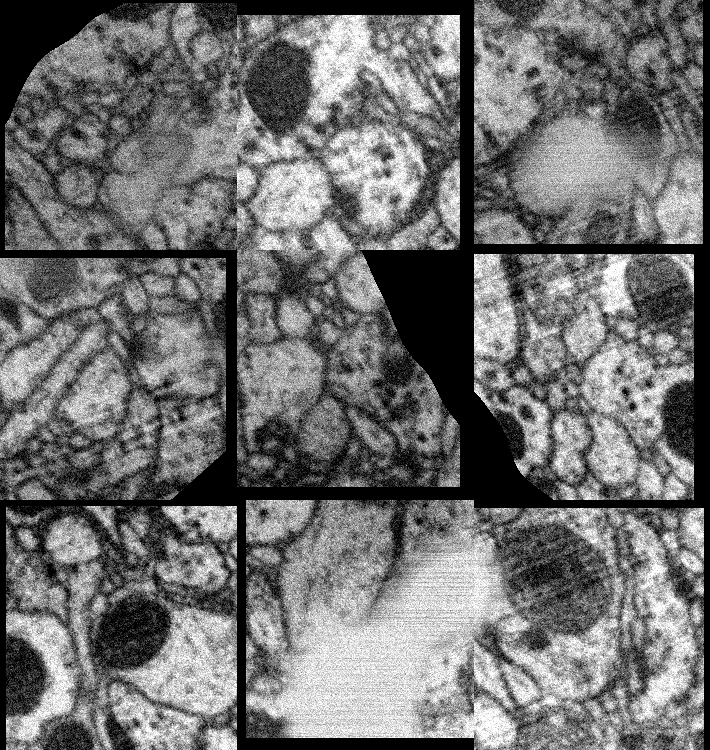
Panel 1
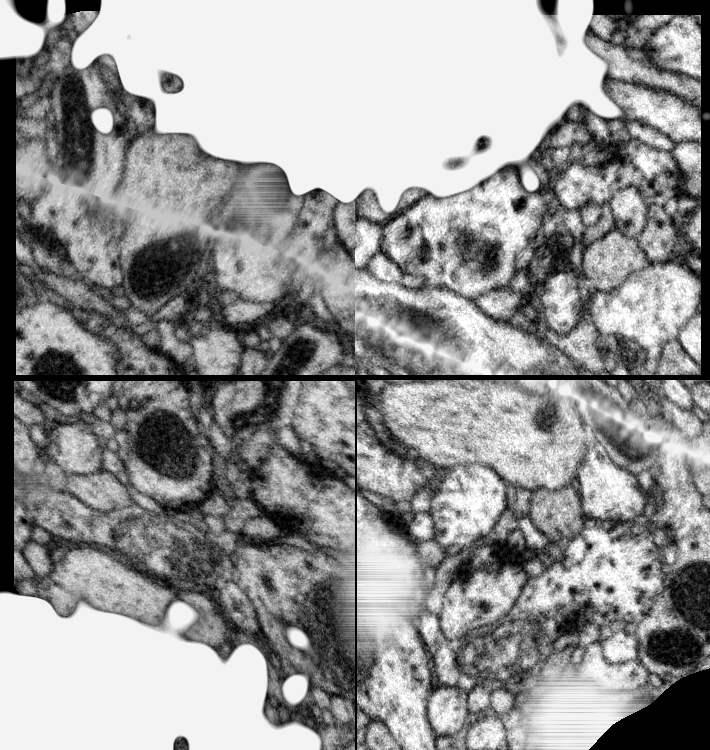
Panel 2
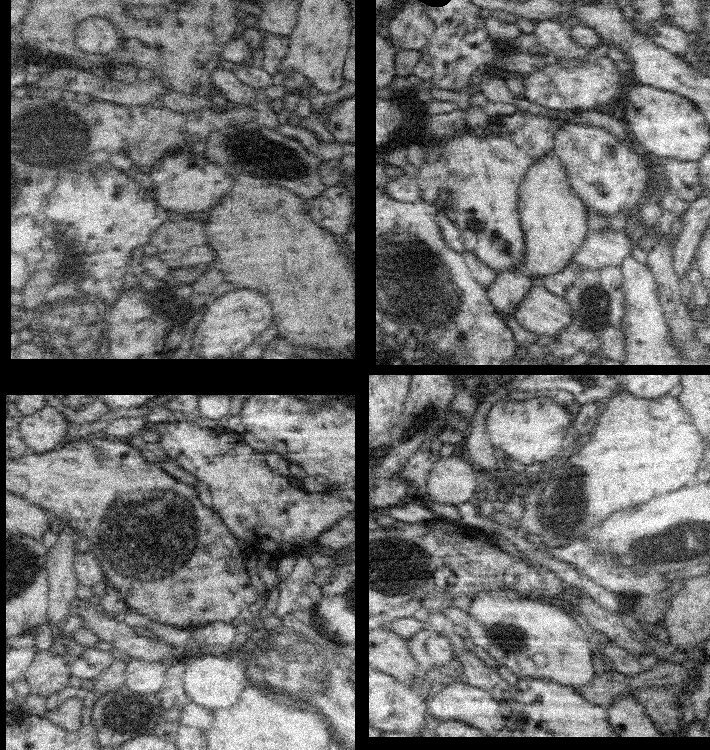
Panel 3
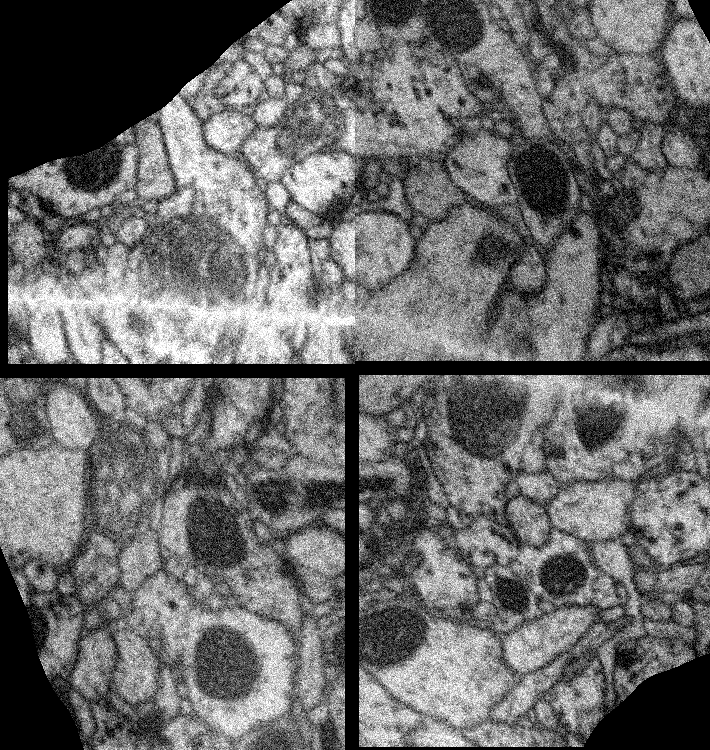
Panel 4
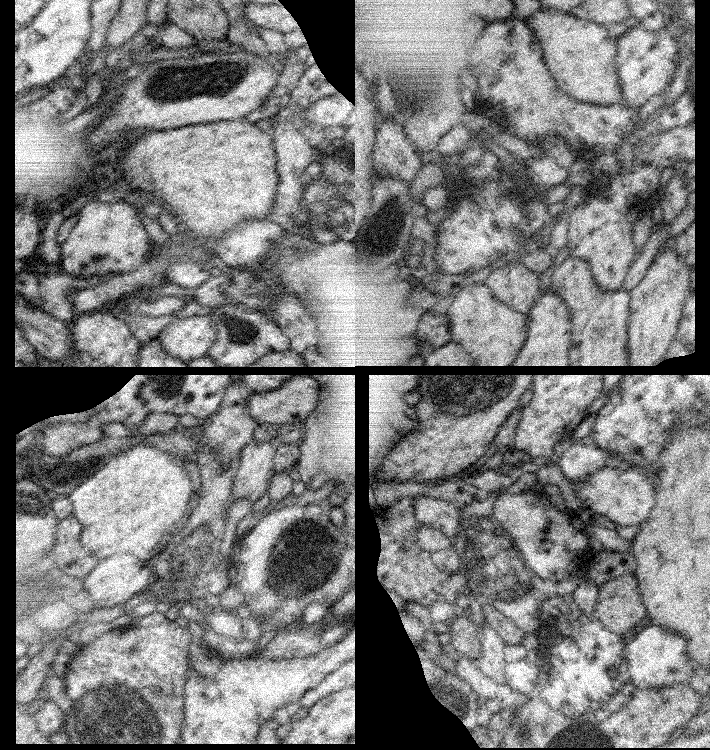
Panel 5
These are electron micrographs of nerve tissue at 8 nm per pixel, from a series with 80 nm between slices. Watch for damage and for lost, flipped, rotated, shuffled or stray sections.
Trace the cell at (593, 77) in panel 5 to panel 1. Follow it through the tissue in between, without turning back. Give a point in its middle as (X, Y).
(293, 195)

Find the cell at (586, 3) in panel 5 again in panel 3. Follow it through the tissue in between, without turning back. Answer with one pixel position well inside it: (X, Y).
(598, 250)

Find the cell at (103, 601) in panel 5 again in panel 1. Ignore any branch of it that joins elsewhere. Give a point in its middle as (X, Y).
(493, 727)

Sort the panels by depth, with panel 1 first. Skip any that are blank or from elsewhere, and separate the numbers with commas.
1, 4, 2, 3, 5

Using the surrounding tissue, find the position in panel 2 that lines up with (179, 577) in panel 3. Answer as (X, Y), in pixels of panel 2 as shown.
(299, 615)

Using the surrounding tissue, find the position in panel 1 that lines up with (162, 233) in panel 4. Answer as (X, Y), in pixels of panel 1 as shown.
(516, 551)

